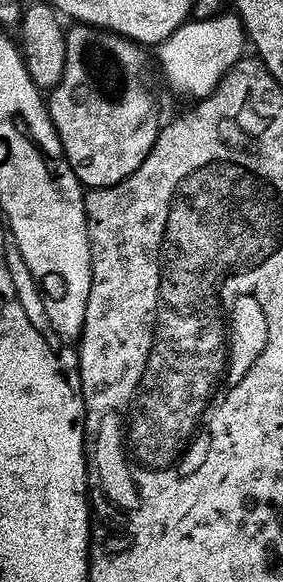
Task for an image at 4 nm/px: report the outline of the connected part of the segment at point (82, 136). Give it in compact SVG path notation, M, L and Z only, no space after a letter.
M77 23L70 26L65 32L65 64L63 65L63 81L59 81L59 85L55 85L53 90L48 92L47 106L49 116L53 122L53 128L57 131L57 136L61 142L63 153L67 157L67 161L71 165L71 169L75 173L75 177L80 181L82 188L96 189L99 187L110 187L119 181L123 181L131 173L135 173L135 169L139 169L139 165L143 165L143 157L147 157L147 153L151 153L151 149L157 140L159 130L159 122L157 123L157 99L153 96L153 91L149 88L149 59L151 63L151 55L149 55L142 44L137 43L134 39L128 39L125 35L119 35L116 31L106 31L104 27L91 27L88 23Z

